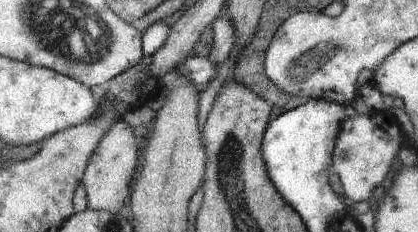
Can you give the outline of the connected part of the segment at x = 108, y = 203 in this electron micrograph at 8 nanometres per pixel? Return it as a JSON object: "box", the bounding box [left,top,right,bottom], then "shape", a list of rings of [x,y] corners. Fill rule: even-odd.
{"box":[81,116,139,215],"shape":[[[119,116],[108,128],[90,156],[81,180],[89,209],[107,211],[115,215],[119,214],[122,207],[129,201],[131,180],[133,180],[133,174],[139,162],[135,132],[137,130],[126,123],[122,116]]]}

